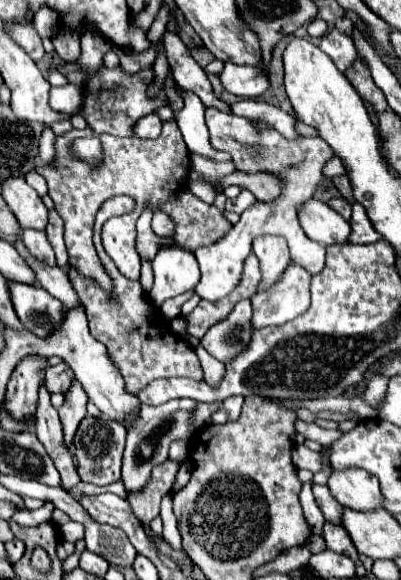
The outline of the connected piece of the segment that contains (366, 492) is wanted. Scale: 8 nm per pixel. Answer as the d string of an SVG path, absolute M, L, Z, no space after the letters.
M332 470L328 488L338 502L350 510L372 512L384 508L384 498L378 486L378 478L366 474L366 470Z

